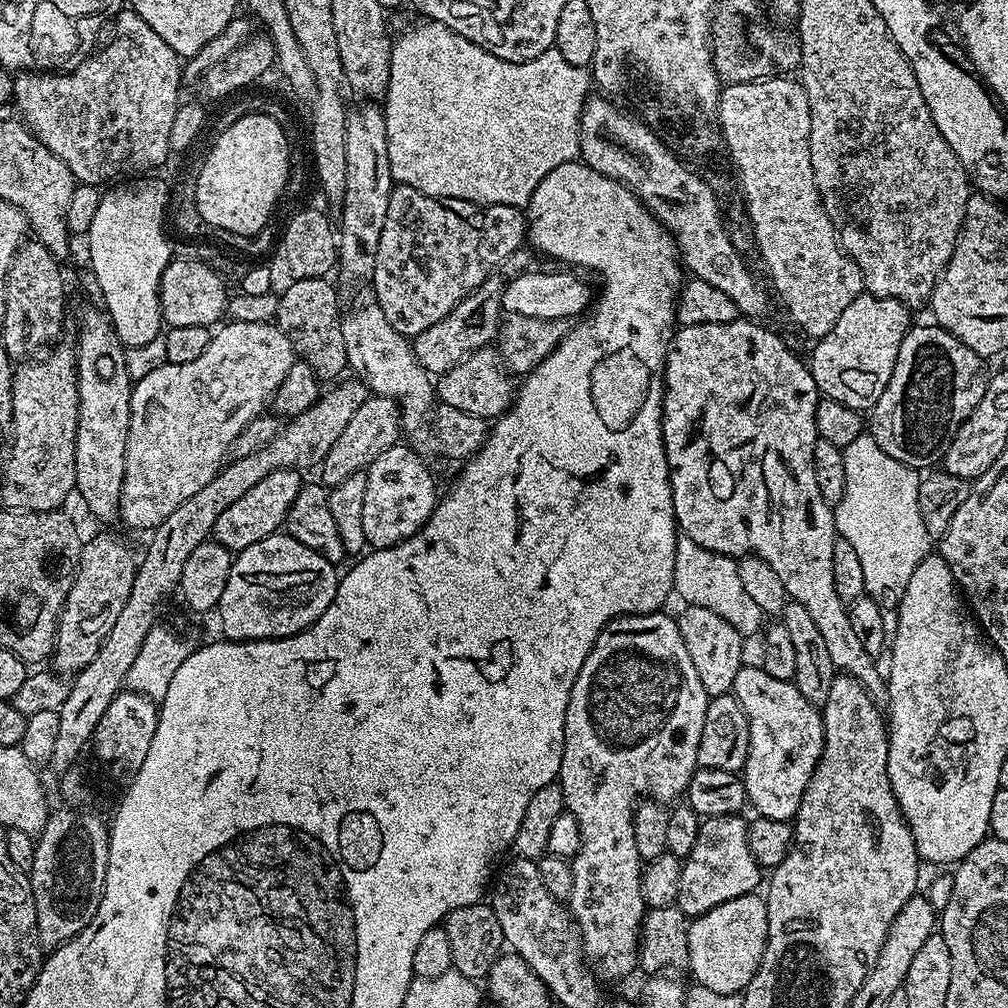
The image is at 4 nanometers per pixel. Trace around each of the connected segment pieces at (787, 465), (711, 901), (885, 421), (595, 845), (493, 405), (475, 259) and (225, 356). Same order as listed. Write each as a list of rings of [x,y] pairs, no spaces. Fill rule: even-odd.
[[[737,318],[734,322],[710,322],[709,324],[686,324],[677,327],[671,344],[668,345],[668,361],[664,364],[664,409],[662,410],[662,438],[666,450],[666,462],[672,473],[670,486],[674,498],[674,514],[676,515],[677,529],[698,546],[723,556],[739,558],[749,554],[762,558],[766,566],[774,569],[782,586],[786,586],[789,601],[806,606],[810,618],[818,625],[826,651],[830,654],[830,662],[834,662],[837,673],[852,676],[864,689],[866,694],[876,705],[884,706],[888,703],[888,682],[885,673],[878,665],[877,657],[866,654],[862,642],[850,630],[850,618],[842,598],[838,598],[838,590],[834,590],[833,555],[834,542],[838,539],[836,517],[833,509],[822,498],[818,491],[818,481],[814,479],[814,446],[817,442],[816,434],[816,407],[822,398],[812,377],[811,367],[804,364],[788,349],[788,344],[776,332],[763,328],[763,323],[753,322],[748,318]]]
[[[739,813],[705,817],[694,849],[683,859],[682,866],[676,905],[689,918],[700,916],[732,898],[751,895],[762,882],[762,869],[749,848],[747,819]]]
[[[909,327],[894,362],[894,374],[890,374],[890,382],[886,382],[882,398],[878,398],[878,402],[870,409],[870,434],[876,439],[878,446],[882,446],[882,450],[886,450],[890,458],[898,458],[898,462],[917,470],[931,469],[943,461],[958,426],[962,426],[974,406],[982,402],[982,394],[988,385],[982,357],[944,328],[931,327]]]
[[[667,611],[647,612],[644,616],[619,616],[611,620],[598,634],[586,662],[582,662],[582,670],[570,690],[570,702],[566,706],[566,722],[564,723],[564,753],[560,763],[558,783],[564,795],[564,807],[578,818],[580,831],[580,849],[570,863],[574,874],[574,886],[566,907],[572,913],[573,921],[582,937],[584,959],[590,965],[593,973],[601,981],[620,980],[638,968],[640,959],[640,928],[644,924],[646,905],[642,894],[640,874],[642,861],[638,854],[638,846],[634,842],[633,811],[641,798],[651,797],[657,802],[675,801],[683,797],[688,790],[688,783],[696,773],[698,758],[698,742],[702,742],[702,722],[706,722],[706,706],[709,694],[698,678],[698,670],[694,670],[694,662],[690,662],[690,653],[686,650],[686,642],[682,642],[682,634],[678,630],[676,620],[667,616]]]
[[[489,346],[474,350],[458,366],[443,373],[435,381],[434,392],[440,404],[454,406],[454,410],[462,410],[465,414],[474,414],[474,418],[492,422],[497,416],[507,412],[514,399],[513,377],[504,367],[504,360],[495,347]]]
[[[396,184],[390,194],[390,206],[386,206],[386,226],[382,226],[382,238],[378,238],[378,254],[370,277],[376,291],[374,302],[398,334],[415,338],[422,330],[430,330],[434,322],[442,322],[462,298],[482,286],[482,282],[497,271],[495,268],[506,263],[525,240],[526,216],[521,209],[431,196],[414,190],[414,186]]]
[[[232,320],[221,323],[213,331],[210,346],[206,346],[206,351],[194,358],[194,362],[166,362],[158,370],[150,370],[146,378],[135,381],[119,519],[132,528],[151,530],[166,522],[186,498],[198,494],[198,490],[220,471],[234,438],[269,407],[272,395],[282,386],[286,374],[290,374],[290,366],[297,359],[290,338],[275,323]]]

